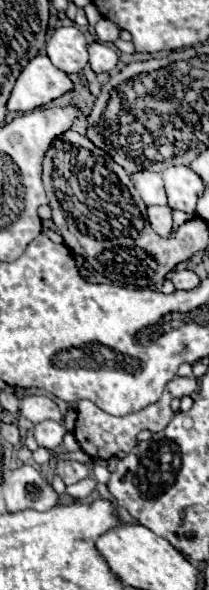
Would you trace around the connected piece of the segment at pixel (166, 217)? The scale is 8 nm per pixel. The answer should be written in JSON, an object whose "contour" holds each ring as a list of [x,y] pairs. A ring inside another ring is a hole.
{"contour":[[[148,207],[148,221],[160,237],[166,237],[172,229],[172,209],[170,207]]]}

